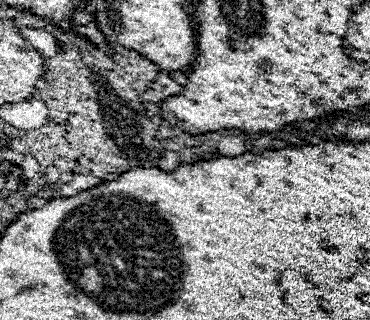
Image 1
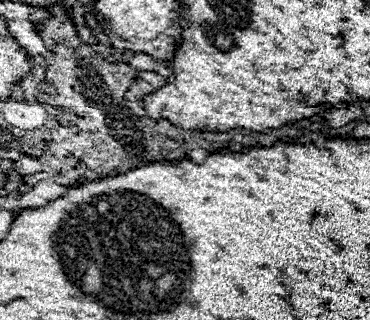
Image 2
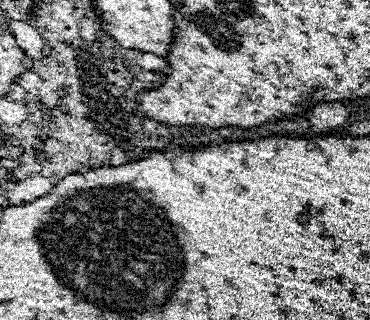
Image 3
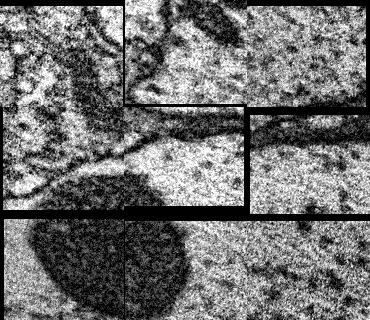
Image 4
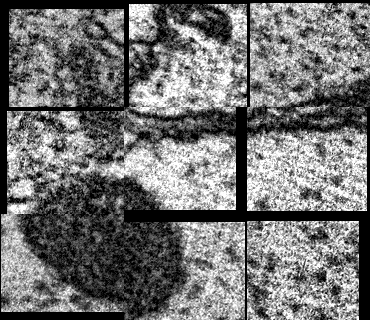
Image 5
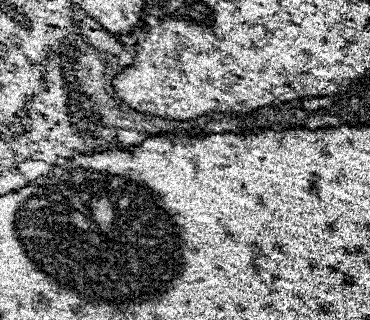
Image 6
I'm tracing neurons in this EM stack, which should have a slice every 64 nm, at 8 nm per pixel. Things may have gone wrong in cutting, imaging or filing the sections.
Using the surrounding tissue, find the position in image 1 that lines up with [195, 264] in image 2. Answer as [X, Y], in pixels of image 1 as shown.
[188, 263]

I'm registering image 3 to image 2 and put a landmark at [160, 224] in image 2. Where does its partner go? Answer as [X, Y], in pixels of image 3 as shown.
[153, 223]

